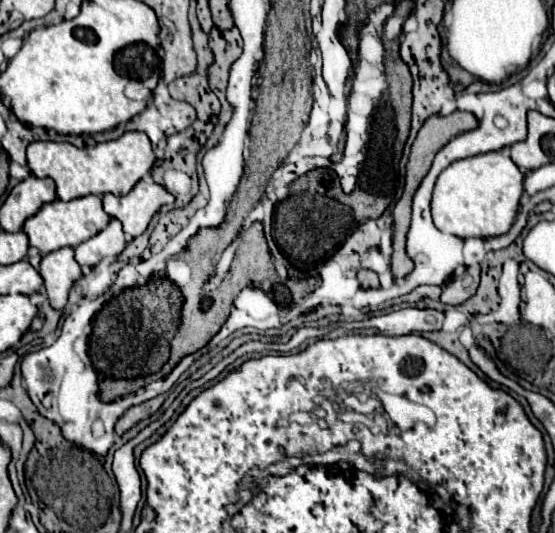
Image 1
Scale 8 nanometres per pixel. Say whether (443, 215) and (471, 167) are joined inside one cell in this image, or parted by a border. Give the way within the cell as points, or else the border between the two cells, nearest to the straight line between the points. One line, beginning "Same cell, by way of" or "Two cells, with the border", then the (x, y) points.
Same cell, by way of (457, 191)

